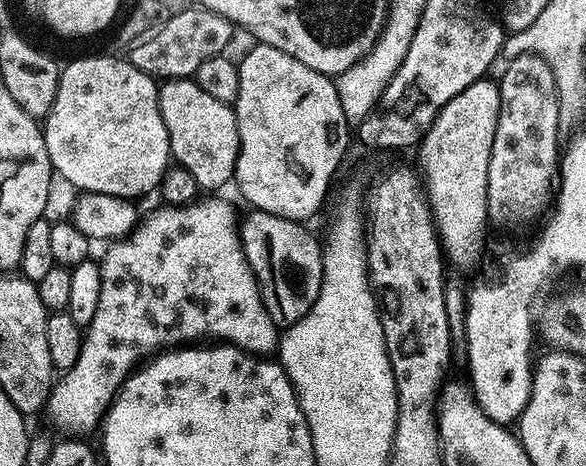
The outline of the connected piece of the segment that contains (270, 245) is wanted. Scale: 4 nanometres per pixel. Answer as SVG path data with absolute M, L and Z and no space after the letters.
M256 209L256 229L262 235L262 243L254 243L254 239L245 239L242 249L250 267L256 273L270 268L276 283L274 287L274 301L267 307L270 316L279 327L286 324L298 323L311 311L316 297L320 293L323 281L323 246L321 240L305 227L299 220L280 218L279 215L269 214L267 211Z

